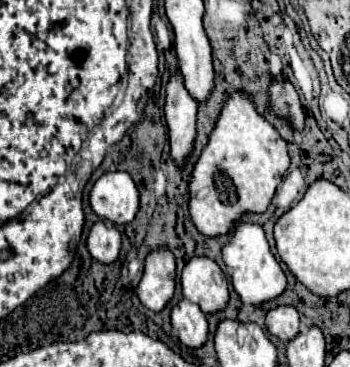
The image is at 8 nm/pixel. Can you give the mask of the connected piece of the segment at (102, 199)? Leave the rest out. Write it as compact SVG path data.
M126 171L104 173L90 191L90 207L100 219L130 223L138 213L138 189Z

